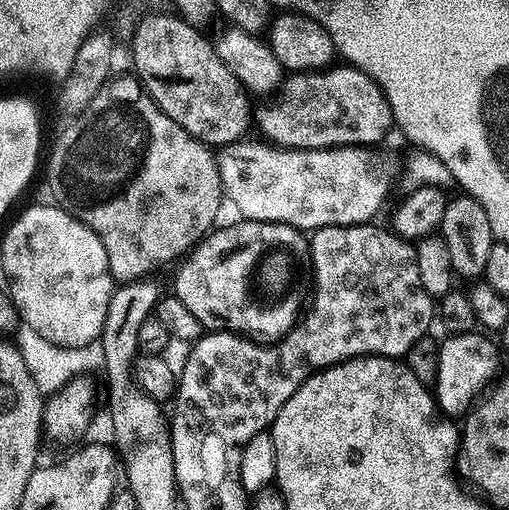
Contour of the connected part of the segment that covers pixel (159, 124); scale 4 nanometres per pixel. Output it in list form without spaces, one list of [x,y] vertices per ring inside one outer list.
[[[129,76],[129,78],[116,78],[113,77],[110,82],[110,86],[113,86],[112,94],[116,98],[124,98],[124,102],[120,102],[117,106],[100,106],[97,105],[95,108],[89,108],[87,110],[79,111],[71,119],[72,122],[68,127],[65,128],[64,131],[61,132],[60,135],[56,138],[56,143],[52,146],[52,151],[47,151],[46,154],[46,162],[48,158],[48,190],[52,193],[51,201],[55,203],[55,205],[59,206],[60,209],[65,210],[67,214],[73,214],[76,219],[78,219],[82,224],[86,224],[86,228],[90,228],[96,235],[98,236],[98,240],[102,240],[102,248],[106,248],[106,260],[108,261],[108,272],[112,275],[113,279],[117,283],[123,284],[125,282],[139,282],[141,280],[147,279],[149,276],[152,276],[152,273],[155,270],[160,270],[163,266],[168,266],[172,261],[175,263],[177,260],[183,259],[185,255],[189,253],[217,225],[216,222],[216,213],[220,210],[220,202],[222,203],[222,199],[224,198],[224,188],[220,184],[220,173],[218,172],[218,164],[216,163],[216,154],[213,153],[209,147],[205,146],[203,142],[198,141],[194,136],[190,136],[190,132],[186,132],[178,125],[174,120],[170,120],[170,116],[166,116],[166,112],[162,112],[162,108],[158,108],[158,104],[156,101],[148,95],[146,92],[142,92],[141,86],[142,83],[139,78],[135,76]]]

